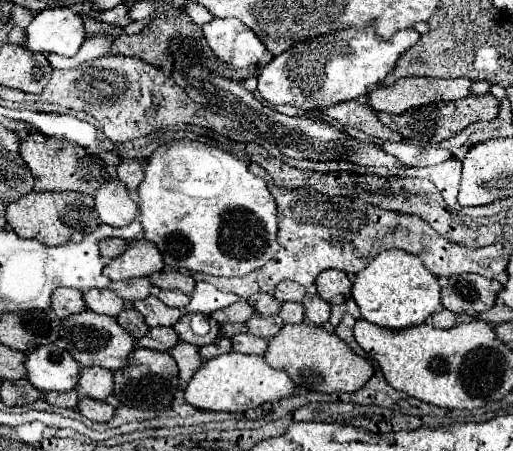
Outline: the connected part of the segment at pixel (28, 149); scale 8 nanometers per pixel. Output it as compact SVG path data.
M38 132L22 138L20 156L32 170L36 192L70 192L70 190L74 190L74 192L84 192L84 194L94 196L100 190L100 186L110 180L110 176L104 168L104 162L98 156L90 154L82 146L70 144L60 138L44 136Z

